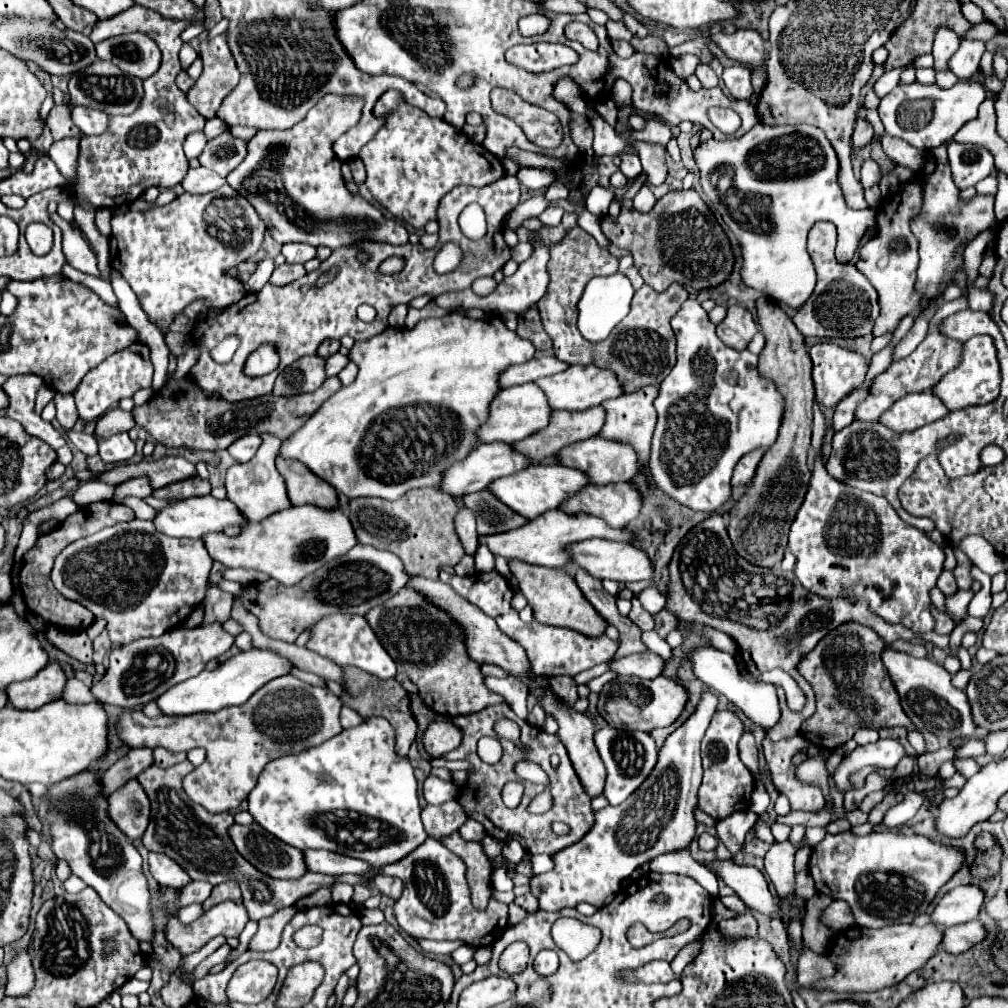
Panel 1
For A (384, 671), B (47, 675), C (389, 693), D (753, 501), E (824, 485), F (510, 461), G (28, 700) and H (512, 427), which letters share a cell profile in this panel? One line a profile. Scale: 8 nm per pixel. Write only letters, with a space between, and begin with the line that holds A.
A
B G
C
D
E
F
H

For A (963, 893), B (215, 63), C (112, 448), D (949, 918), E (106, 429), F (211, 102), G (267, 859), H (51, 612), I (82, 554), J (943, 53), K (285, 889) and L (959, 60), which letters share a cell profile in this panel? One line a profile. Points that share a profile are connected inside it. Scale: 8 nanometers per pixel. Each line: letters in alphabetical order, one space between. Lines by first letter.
A D
B F
C
E
G
H
I
J
K
L

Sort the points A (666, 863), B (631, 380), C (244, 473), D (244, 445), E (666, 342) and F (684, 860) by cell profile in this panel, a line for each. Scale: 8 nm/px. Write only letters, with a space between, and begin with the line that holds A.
A F
B E
C
D

